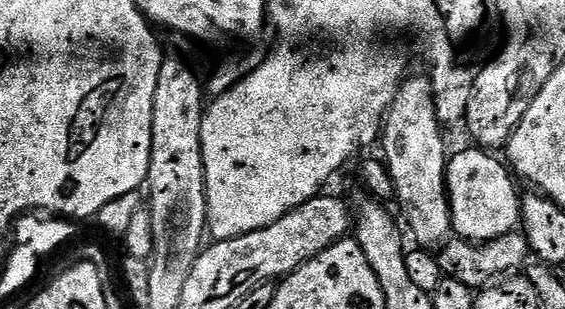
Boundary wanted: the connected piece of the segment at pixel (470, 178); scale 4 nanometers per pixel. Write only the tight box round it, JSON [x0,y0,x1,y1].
[446,149,522,243]

